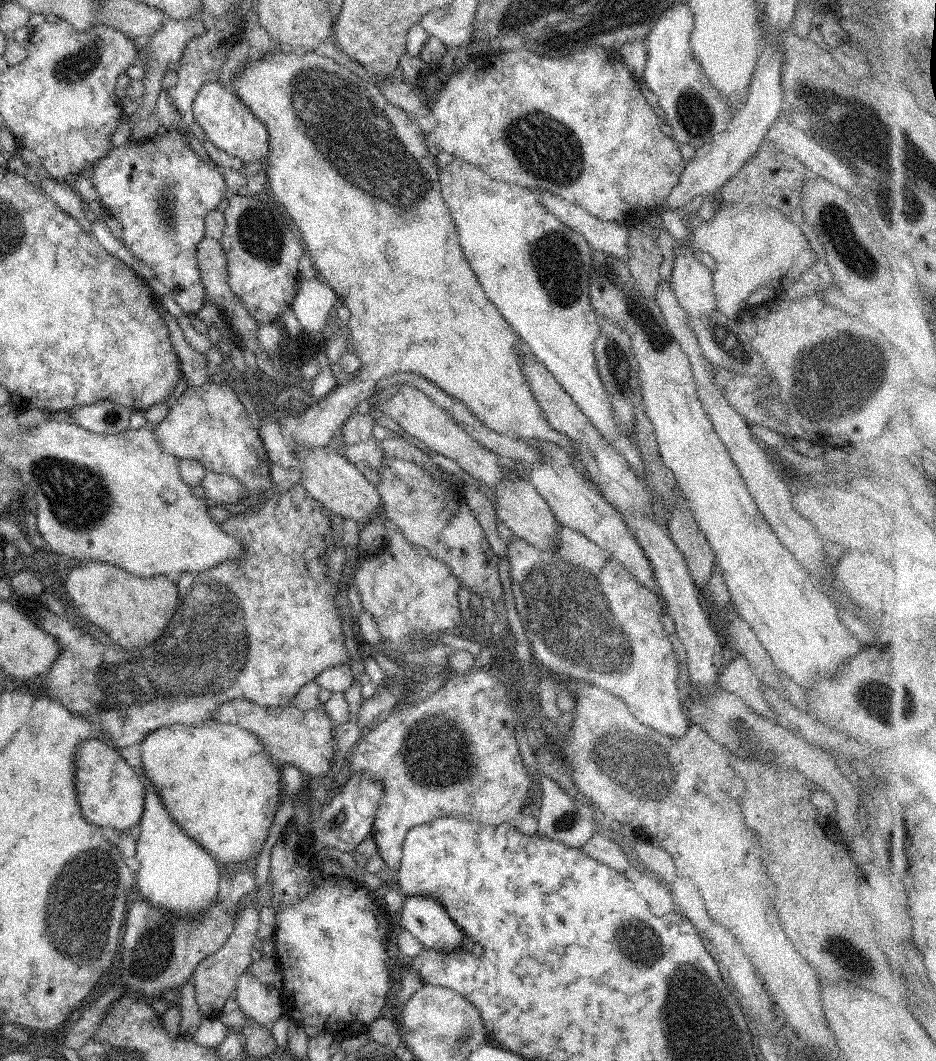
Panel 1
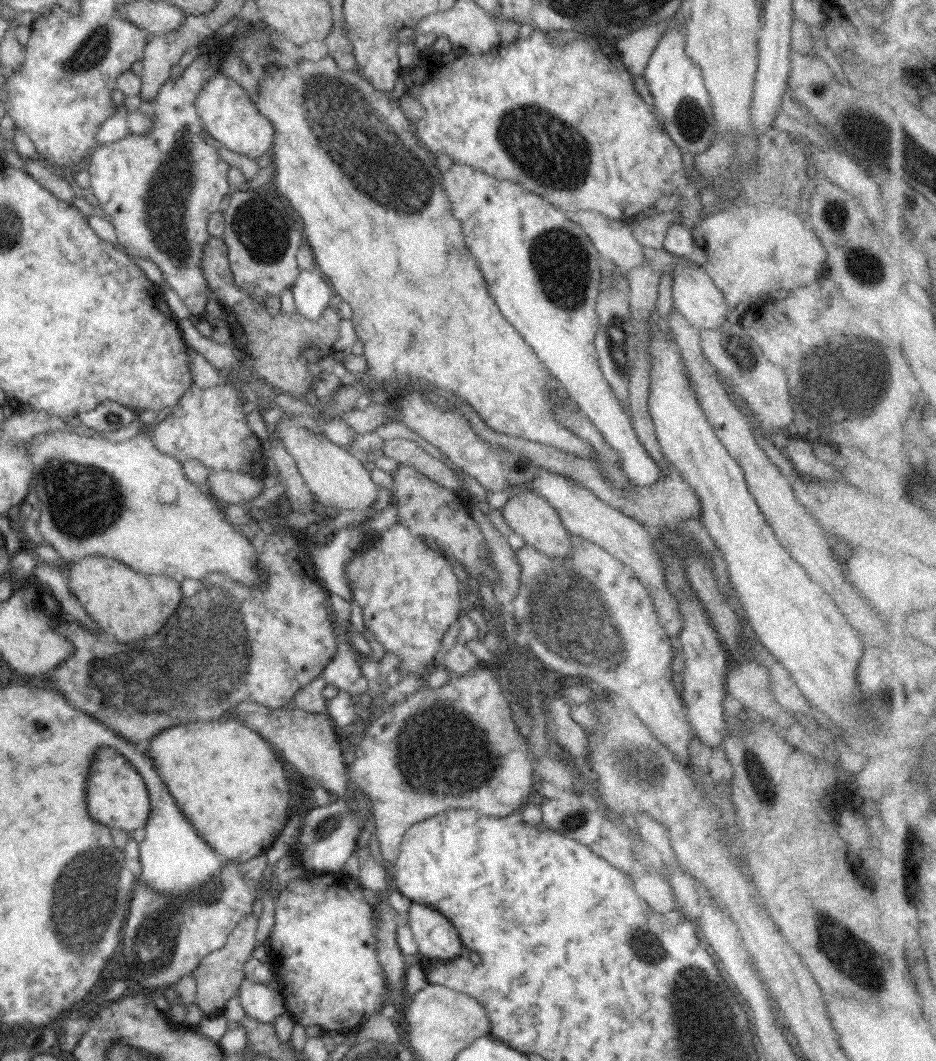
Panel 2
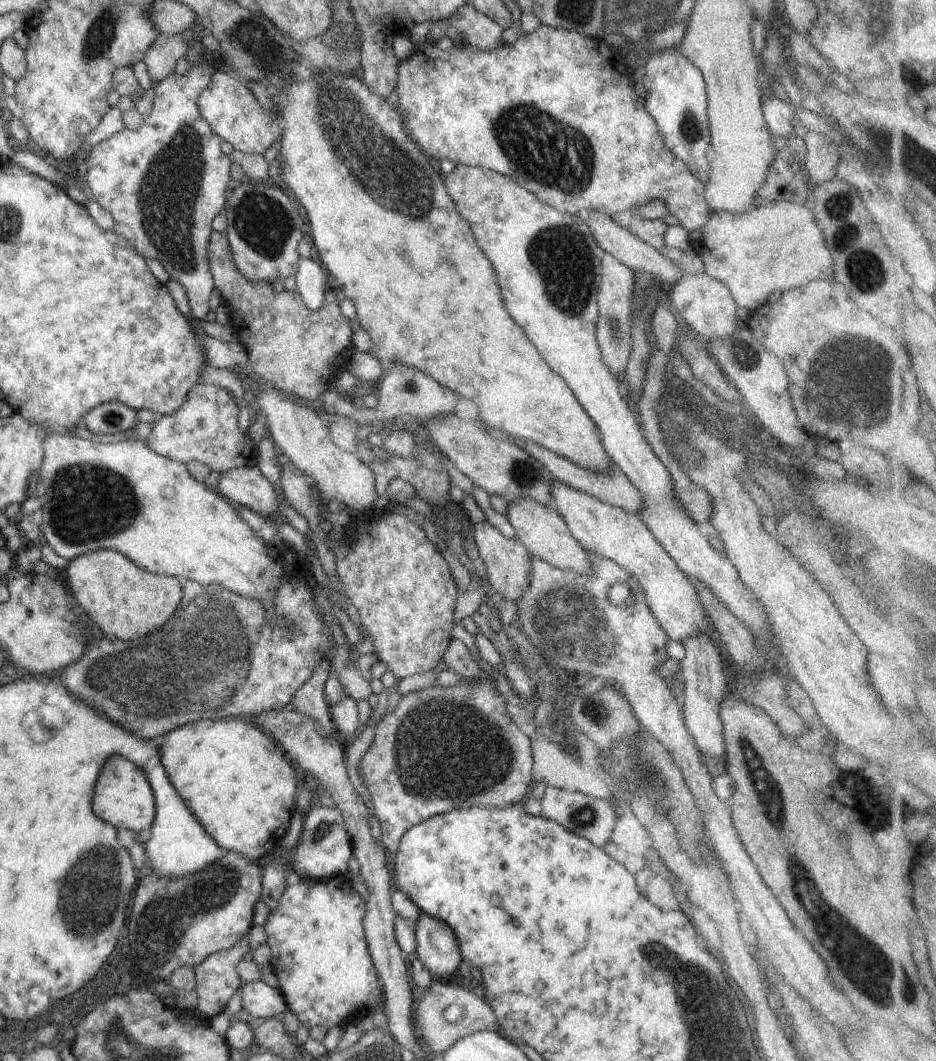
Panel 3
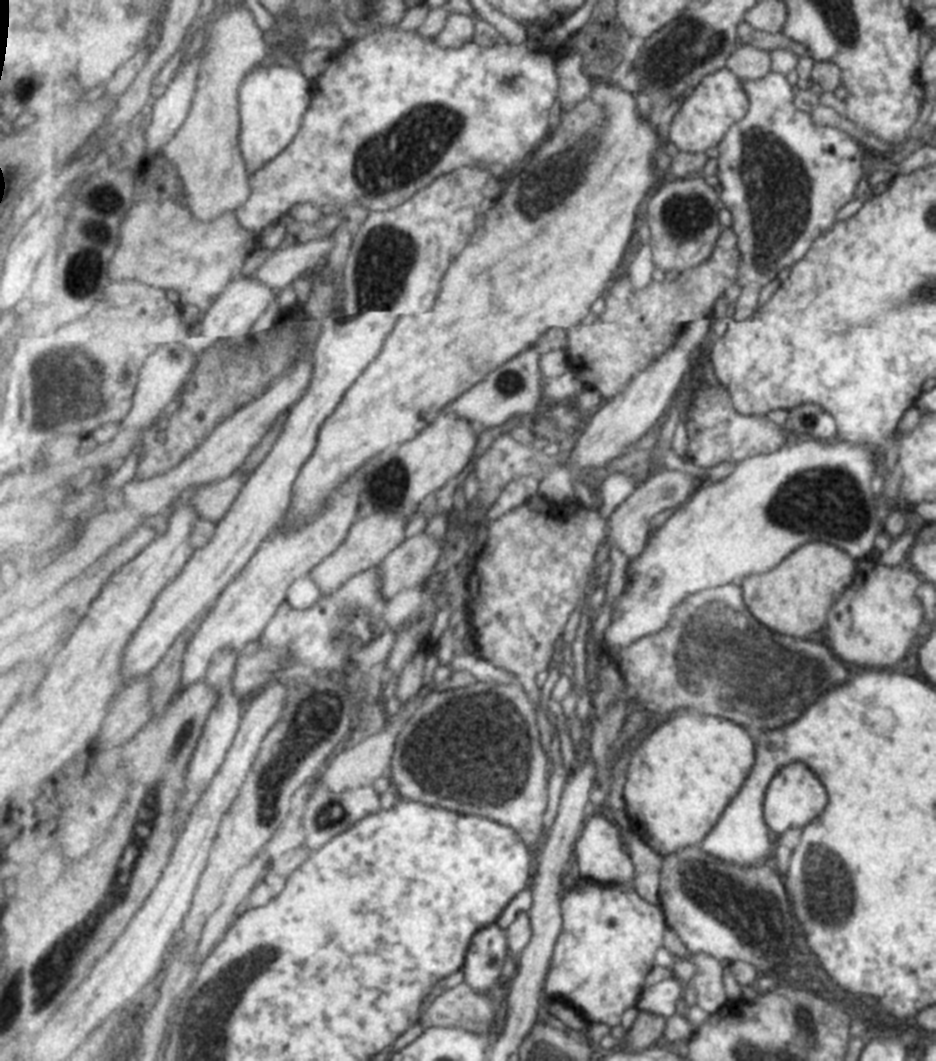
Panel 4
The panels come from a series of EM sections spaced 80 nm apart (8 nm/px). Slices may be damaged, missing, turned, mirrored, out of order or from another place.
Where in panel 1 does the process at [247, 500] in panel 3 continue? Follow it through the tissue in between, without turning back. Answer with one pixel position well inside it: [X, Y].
[220, 489]

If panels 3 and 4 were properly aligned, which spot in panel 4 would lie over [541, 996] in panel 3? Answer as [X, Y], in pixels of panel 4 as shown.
[382, 996]

